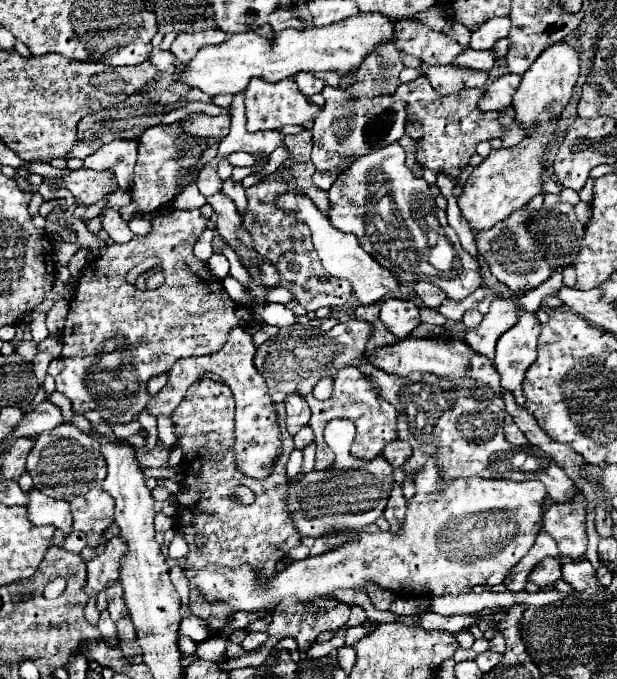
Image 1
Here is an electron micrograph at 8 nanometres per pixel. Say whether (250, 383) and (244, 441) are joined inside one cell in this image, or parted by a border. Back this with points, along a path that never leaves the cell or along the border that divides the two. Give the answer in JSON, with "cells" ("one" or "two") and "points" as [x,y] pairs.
{"cells":"one","points":[[251,411],[250,425]]}

